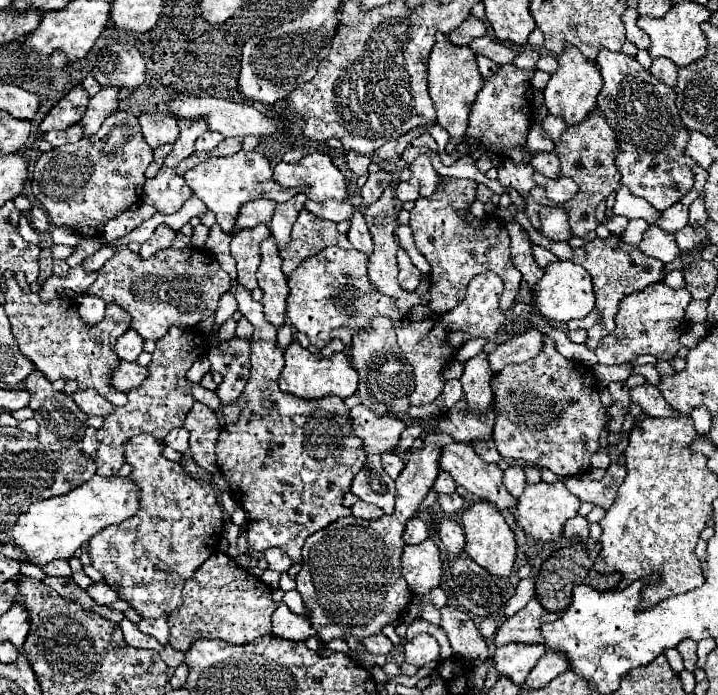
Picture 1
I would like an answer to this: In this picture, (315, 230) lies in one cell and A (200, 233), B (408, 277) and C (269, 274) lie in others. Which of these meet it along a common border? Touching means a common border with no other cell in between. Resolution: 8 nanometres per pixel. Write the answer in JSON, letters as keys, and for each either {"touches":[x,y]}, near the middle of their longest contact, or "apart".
{"A":"apart","B":"apart","C":{"touches":[281,263]}}

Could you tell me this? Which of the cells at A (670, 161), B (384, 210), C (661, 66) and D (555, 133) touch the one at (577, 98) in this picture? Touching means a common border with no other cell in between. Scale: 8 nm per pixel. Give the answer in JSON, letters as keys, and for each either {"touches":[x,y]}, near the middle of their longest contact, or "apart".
{"A":{"touches":[602,84]},"B":"apart","C":"apart","D":{"touches":[559,119]}}

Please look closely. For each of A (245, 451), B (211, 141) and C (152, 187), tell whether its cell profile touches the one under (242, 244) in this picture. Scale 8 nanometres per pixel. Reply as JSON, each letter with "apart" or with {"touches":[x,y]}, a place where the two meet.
{"A":{"touches":[243,286]},"B":"apart","C":"apart"}

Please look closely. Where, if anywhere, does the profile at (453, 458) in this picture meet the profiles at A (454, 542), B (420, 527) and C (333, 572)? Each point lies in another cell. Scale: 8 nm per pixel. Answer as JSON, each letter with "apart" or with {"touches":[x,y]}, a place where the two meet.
{"A":"apart","B":"apart","C":{"touches":[438,459]}}

